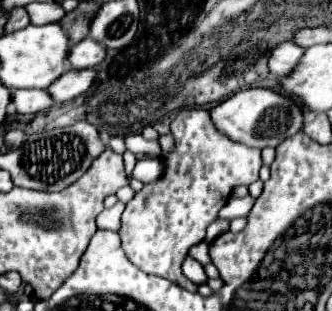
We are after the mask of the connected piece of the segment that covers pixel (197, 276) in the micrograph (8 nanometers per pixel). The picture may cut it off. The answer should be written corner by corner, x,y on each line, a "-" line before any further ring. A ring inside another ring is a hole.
187,257
187,259
183,261
183,275
185,275
187,279
191,279
195,285
207,283
207,275
205,275
203,265
201,265
197,259
193,259
193,257

